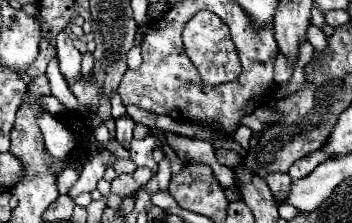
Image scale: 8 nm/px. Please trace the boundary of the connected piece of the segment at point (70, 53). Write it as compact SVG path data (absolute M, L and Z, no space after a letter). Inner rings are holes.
M62 30L58 36L56 36L56 50L58 50L58 60L60 60L60 70L64 74L64 78L78 78L80 76L80 60L82 60L82 54L74 48L72 44L72 38L66 30Z

